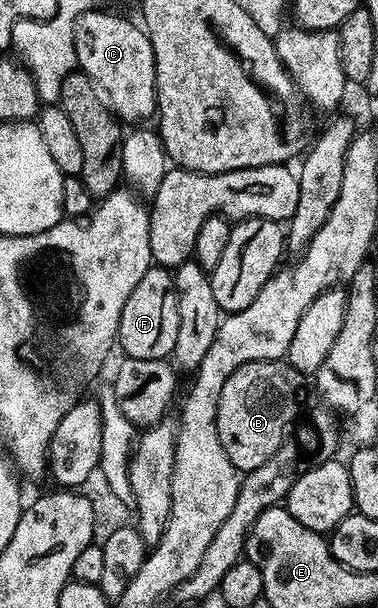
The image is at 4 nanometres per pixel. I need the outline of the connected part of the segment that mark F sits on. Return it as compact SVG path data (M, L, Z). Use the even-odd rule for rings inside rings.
M153 266L142 274L138 286L126 298L118 322L118 348L130 359L162 359L173 355L178 335L178 298L175 292L175 278L167 268Z

